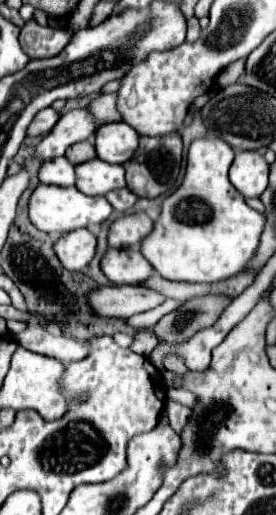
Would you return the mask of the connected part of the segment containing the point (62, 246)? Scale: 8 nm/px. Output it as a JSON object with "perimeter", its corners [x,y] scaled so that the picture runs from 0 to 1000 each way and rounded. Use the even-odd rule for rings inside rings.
{"perimeter":[[[275,445],[196,472],[196,491],[246,526],[304,526],[348,491],[348,460],[319,445]]]}

